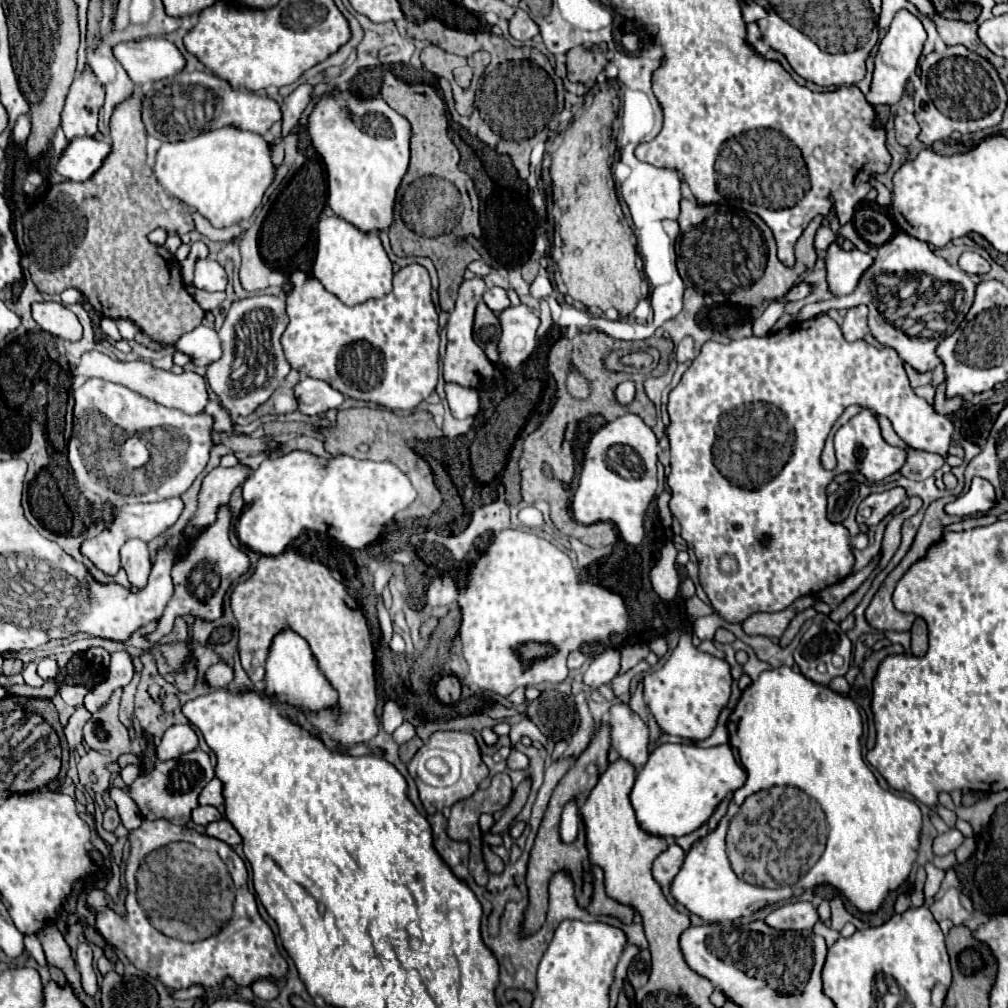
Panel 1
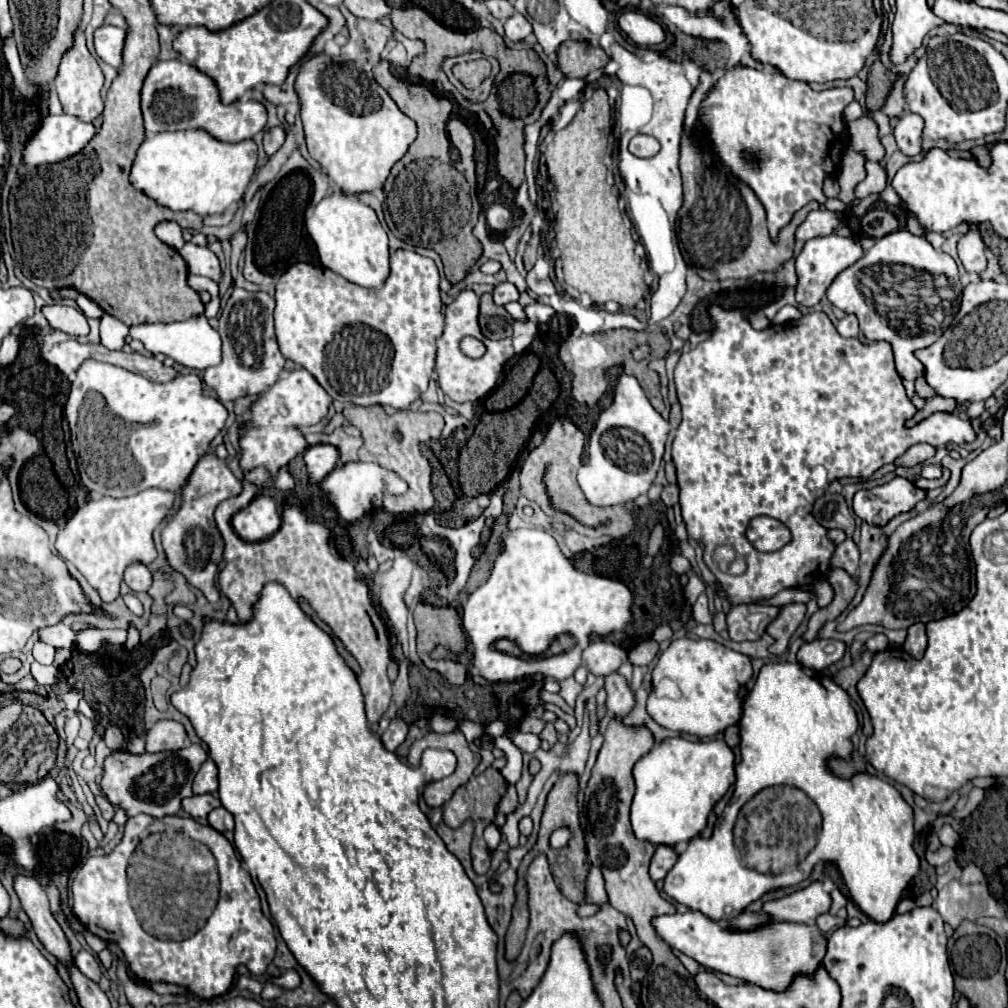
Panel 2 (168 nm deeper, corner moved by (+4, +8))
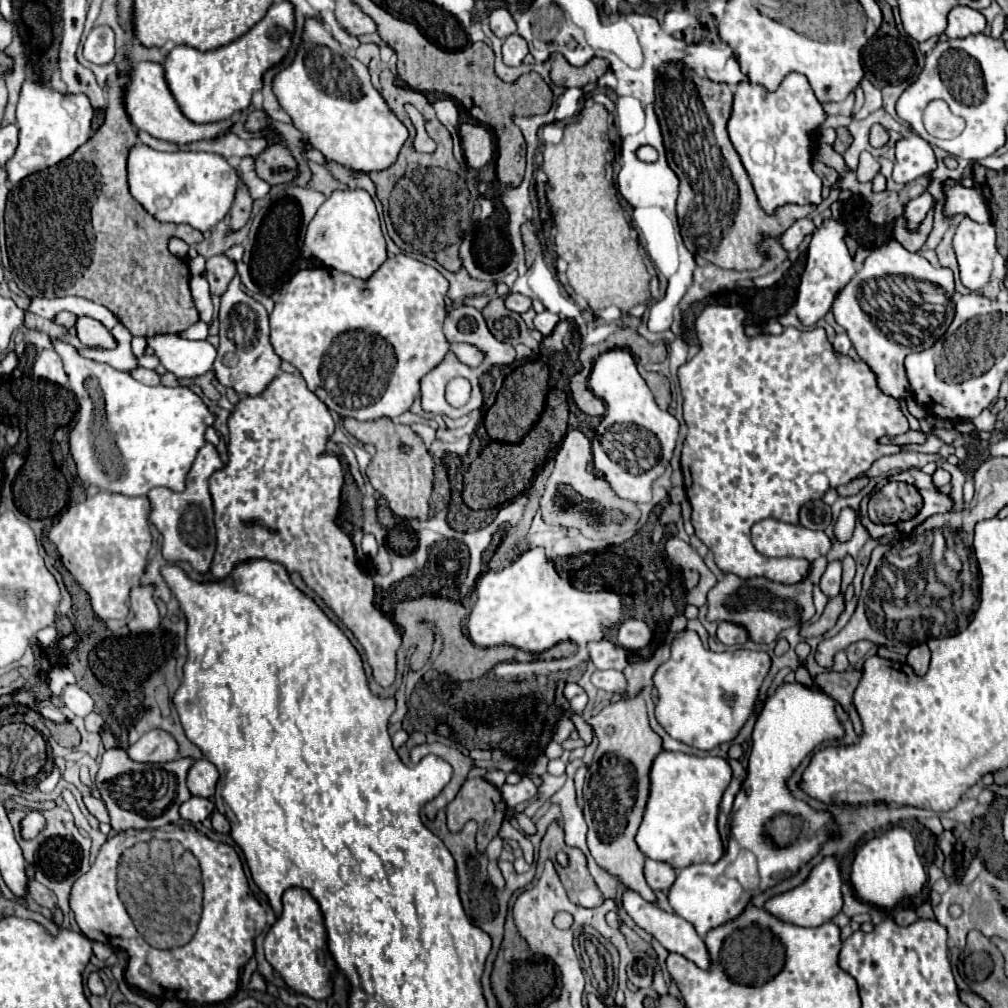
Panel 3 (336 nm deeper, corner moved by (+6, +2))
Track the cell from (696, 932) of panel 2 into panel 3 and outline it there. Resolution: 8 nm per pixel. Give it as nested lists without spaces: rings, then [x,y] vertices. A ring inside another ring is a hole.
[[[629,888],[623,890],[621,900],[623,900],[625,912],[633,918],[633,922],[635,922],[637,926],[641,926],[643,930],[647,930],[649,934],[653,934],[653,936],[663,944],[663,948],[667,948],[669,952],[677,952],[677,954],[685,956],[687,960],[695,962],[699,968],[709,966],[709,954],[707,954],[707,950],[705,950],[705,942],[697,936],[697,932],[695,932],[695,928],[693,928],[691,922],[679,918],[677,914],[669,914],[669,912],[661,910],[659,906],[643,900],[637,892],[633,892],[633,890],[629,890]]]

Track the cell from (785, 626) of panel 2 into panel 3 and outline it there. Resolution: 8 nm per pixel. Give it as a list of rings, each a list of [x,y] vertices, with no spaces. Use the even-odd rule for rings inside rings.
[[[725,574],[723,580],[719,580],[711,590],[709,590],[709,614],[707,618],[711,622],[733,622],[737,626],[743,626],[749,634],[749,638],[753,642],[759,644],[769,644],[773,642],[781,630],[791,628],[791,626],[801,626],[807,620],[811,620],[811,616],[815,614],[815,606],[813,606],[813,584],[811,580],[801,580],[797,584],[781,584],[781,582],[773,582],[769,578],[749,578],[743,580],[735,574]]]

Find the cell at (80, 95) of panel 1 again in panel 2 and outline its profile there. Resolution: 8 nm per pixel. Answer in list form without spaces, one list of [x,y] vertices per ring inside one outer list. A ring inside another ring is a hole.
[[[77,30],[75,44],[63,56],[63,64],[59,66],[59,76],[55,78],[55,88],[63,106],[63,112],[69,116],[75,116],[83,122],[93,122],[103,112],[103,100],[101,100],[101,88],[103,88],[103,72],[97,64],[97,60],[89,54],[85,44],[85,34]]]

